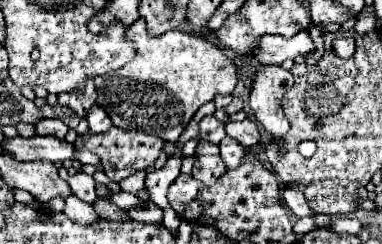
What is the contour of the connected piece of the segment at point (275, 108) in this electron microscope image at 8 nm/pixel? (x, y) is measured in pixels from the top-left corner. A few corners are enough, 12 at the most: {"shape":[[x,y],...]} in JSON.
{"shape":[[261,66],[249,106],[269,138],[291,128],[283,94],[293,76],[281,66]]}

